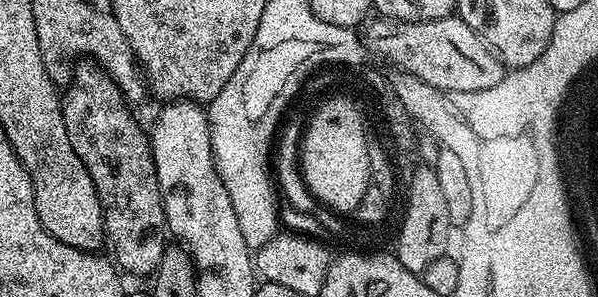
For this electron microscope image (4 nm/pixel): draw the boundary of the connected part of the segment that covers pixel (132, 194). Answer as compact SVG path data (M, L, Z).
M92 61L78 62L67 86L61 101L63 125L75 157L83 161L95 185L105 218L107 243L110 248L113 246L112 258L126 276L152 276L160 268L167 246L167 228L150 136L146 128L144 131L137 124L124 93L104 67Z

